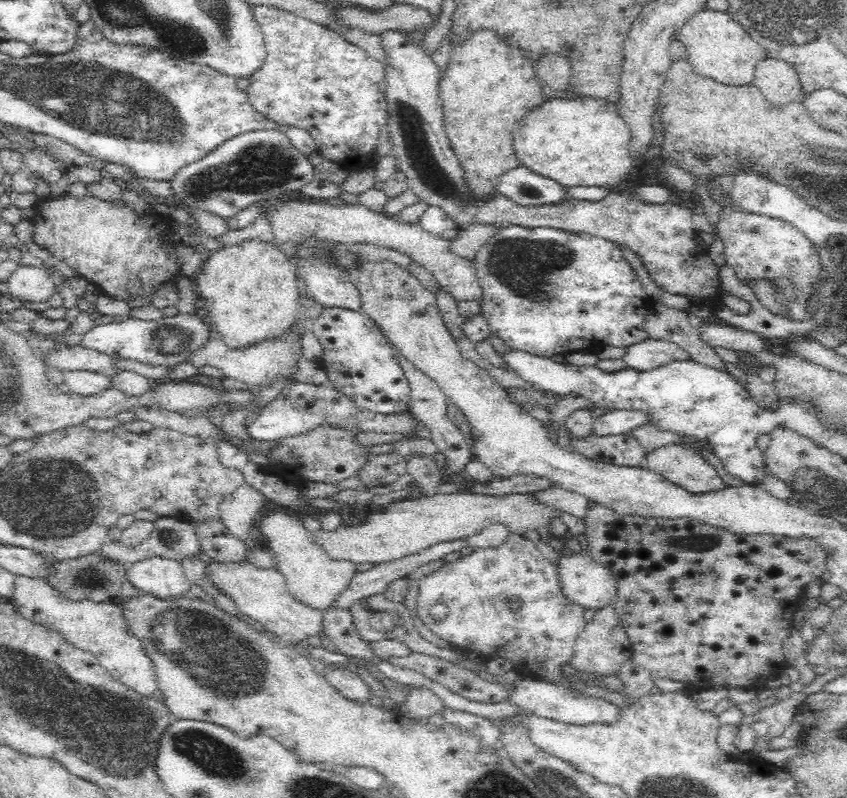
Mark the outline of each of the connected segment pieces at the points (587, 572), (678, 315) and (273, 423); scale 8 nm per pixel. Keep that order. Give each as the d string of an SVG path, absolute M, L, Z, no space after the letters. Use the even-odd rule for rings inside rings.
M565 549L564 554L557 558L558 577L560 577L560 585L562 591L568 599L576 602L582 608L588 610L600 610L606 606L616 605L618 602L618 583L616 577L601 564L597 564L585 552L576 553L570 549Z
M655 301L654 313L648 315L644 324L648 338L667 340L677 344L689 354L690 359L710 367L726 369L726 363L714 352L714 349L702 341L699 328L688 323L686 311L669 308Z
M292 382L286 386L280 394L261 411L255 420L244 429L248 438L258 442L270 442L279 438L299 435L309 431L312 427L330 423L332 425L344 425L344 427L356 427L362 432L375 431L385 433L412 434L416 430L416 420L410 415L394 413L383 415L360 409L344 393L327 384L313 385L308 383Z

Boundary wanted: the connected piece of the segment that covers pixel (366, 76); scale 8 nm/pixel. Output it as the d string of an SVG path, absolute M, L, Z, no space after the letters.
M252 3L249 7L260 25L265 44L265 57L248 78L246 93L254 109L279 125L304 128L312 134L316 152L331 162L343 165L346 172L372 166L380 128L387 124L388 118L383 63L310 19L266 4Z

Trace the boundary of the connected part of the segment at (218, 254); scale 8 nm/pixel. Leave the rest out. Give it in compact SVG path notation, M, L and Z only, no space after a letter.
M248 240L239 245L224 246L205 258L202 269L193 277L196 289L204 300L204 319L214 335L222 339L232 350L250 348L264 340L278 342L290 332L290 328L301 318L301 285L293 266L273 242Z

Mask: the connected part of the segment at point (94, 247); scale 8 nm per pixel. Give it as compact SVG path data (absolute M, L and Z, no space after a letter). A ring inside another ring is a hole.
M72 194L38 199L29 219L34 229L32 241L50 252L52 258L68 264L88 282L94 282L98 292L128 302L132 310L152 305L152 292L164 282L181 277L178 250L181 242L175 238L171 218L156 212L136 212L124 200L100 200L92 194L76 198ZM136 276L142 285L141 296L129 296L126 284Z

